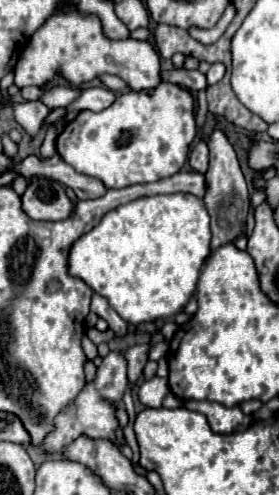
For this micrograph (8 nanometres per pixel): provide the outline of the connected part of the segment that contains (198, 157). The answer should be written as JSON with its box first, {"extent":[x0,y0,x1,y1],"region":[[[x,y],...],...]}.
{"extent":[188,141,208,173],"region":[[[200,141],[194,151],[190,153],[190,159],[188,159],[190,167],[198,173],[206,173],[208,171],[208,149],[206,149],[206,141]]]}

